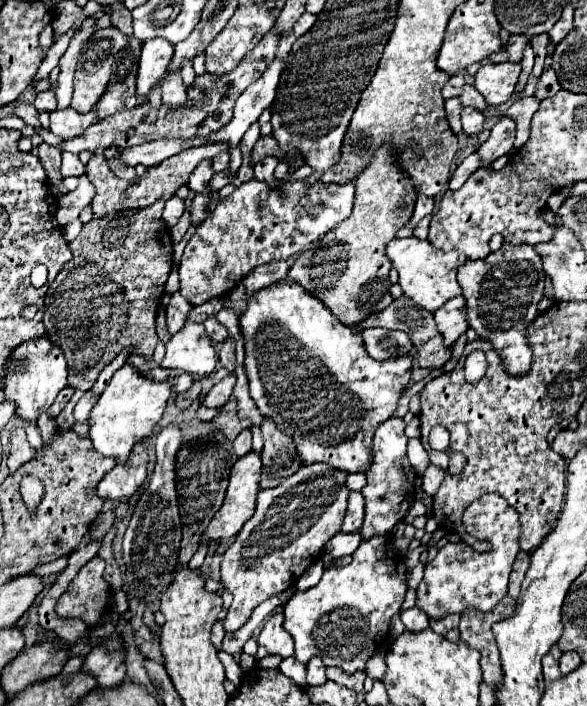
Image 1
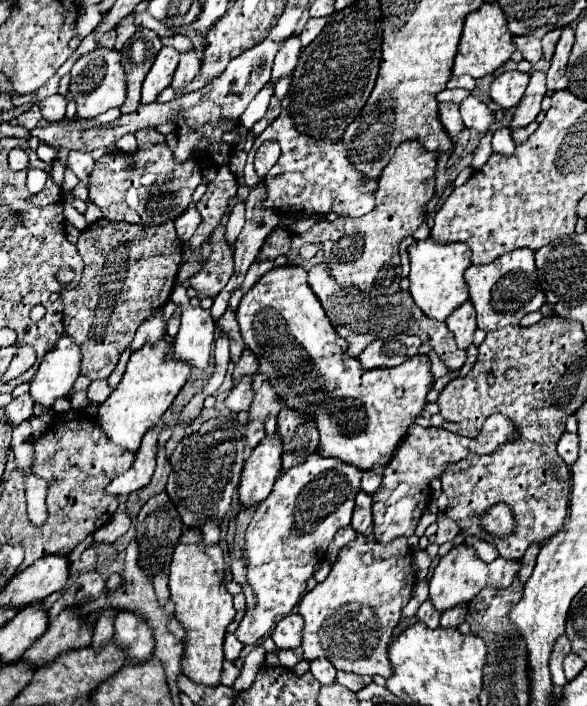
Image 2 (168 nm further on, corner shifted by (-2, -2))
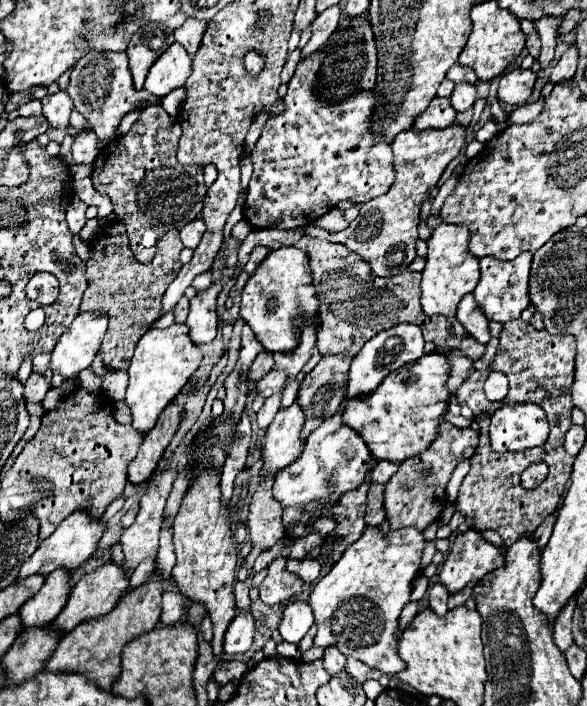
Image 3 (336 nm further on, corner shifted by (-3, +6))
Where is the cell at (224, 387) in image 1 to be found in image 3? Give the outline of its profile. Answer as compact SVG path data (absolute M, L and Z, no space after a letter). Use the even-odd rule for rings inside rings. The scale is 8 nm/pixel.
M271 370L271 372L267 372L267 374L265 374L261 380L257 380L257 382L255 382L255 392L257 392L257 396L269 398L269 396L273 396L273 394L281 392L283 382L285 382L283 372Z

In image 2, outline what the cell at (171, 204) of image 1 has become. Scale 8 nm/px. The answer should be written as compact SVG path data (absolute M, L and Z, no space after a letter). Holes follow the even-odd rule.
M190 206L178 220L176 220L176 234L182 242L188 242L192 238L192 234L196 232L200 224L200 214L194 206Z

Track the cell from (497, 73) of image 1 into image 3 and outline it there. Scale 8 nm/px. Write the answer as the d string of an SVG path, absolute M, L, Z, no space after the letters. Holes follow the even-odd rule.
M511 70L507 74L501 76L501 84L499 84L499 100L505 104L525 104L527 98L531 96L533 84L535 84L537 76L533 70Z

